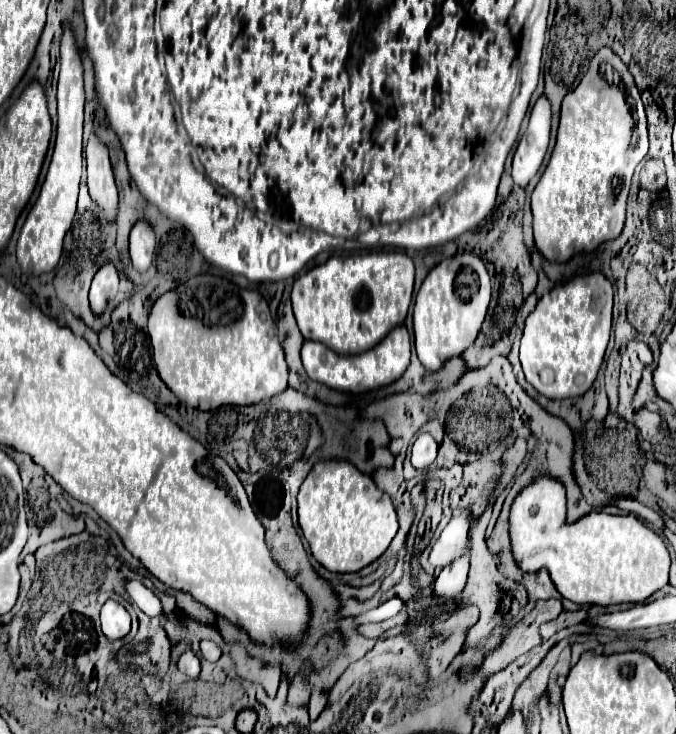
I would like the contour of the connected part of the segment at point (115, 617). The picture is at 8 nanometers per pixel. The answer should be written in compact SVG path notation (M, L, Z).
M107 599L101 609L101 629L109 639L121 639L131 629L129 611L115 599Z

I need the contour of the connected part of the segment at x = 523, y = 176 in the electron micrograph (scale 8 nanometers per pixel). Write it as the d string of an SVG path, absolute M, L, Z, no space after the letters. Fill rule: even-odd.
M541 95L531 111L527 133L521 137L513 155L513 181L525 187L539 171L551 137L551 103Z

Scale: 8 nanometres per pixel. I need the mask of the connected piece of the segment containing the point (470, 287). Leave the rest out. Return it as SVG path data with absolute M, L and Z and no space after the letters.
M455 255L431 269L413 307L415 347L419 361L427 371L439 371L447 359L463 355L463 351L473 345L485 321L489 301L491 279L485 263L477 255Z

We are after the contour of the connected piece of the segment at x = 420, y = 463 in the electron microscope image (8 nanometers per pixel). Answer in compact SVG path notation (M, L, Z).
M421 433L411 451L411 463L415 469L427 469L437 457L437 441L429 433Z

